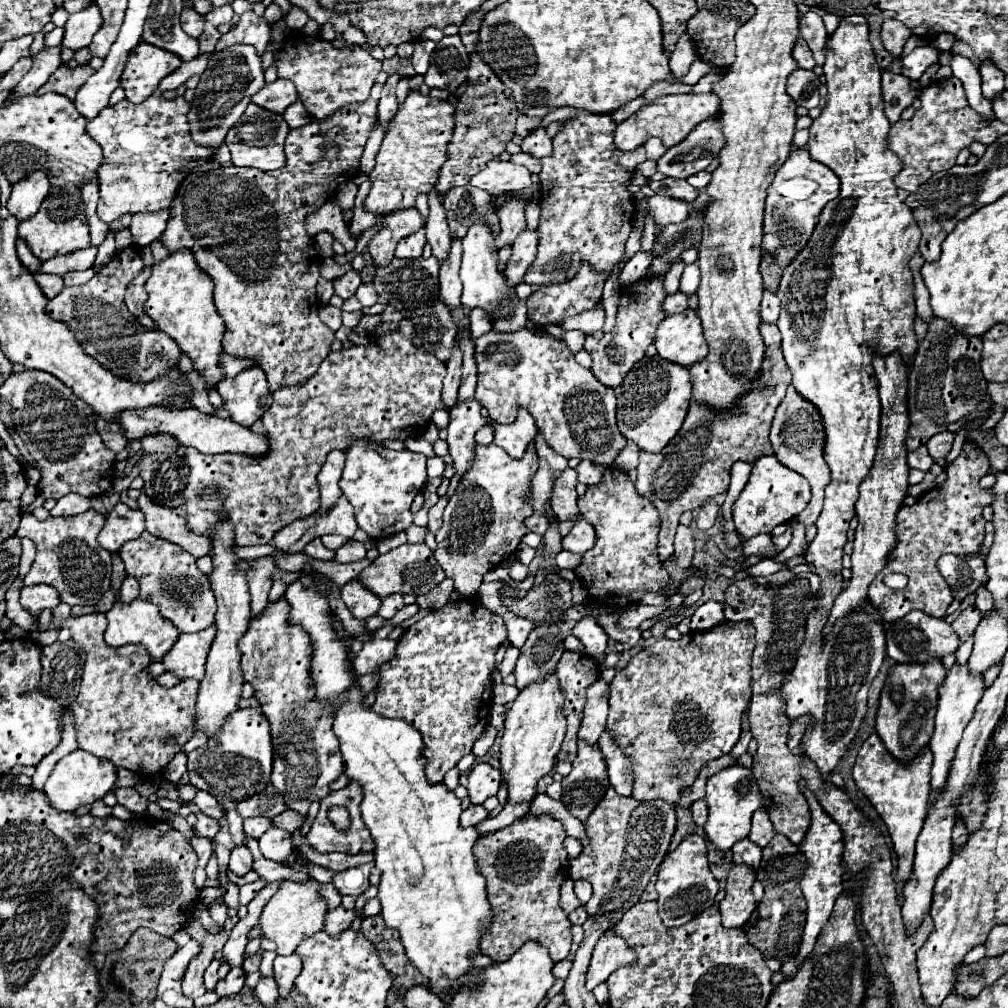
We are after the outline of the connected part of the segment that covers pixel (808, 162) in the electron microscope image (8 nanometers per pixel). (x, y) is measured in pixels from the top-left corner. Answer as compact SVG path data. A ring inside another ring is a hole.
M792 149L788 161L774 173L774 181L768 187L766 211L764 211L764 239L762 249L770 253L780 267L804 247L804 241L816 227L820 209L838 197L838 177L826 165L816 163L806 149Z

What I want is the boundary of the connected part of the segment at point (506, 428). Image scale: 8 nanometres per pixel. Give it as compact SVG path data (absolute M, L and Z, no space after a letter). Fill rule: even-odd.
M524 409L516 411L514 423L492 423L494 427L494 445L502 447L512 457L522 457L528 443L534 439L538 427L532 419L532 415Z

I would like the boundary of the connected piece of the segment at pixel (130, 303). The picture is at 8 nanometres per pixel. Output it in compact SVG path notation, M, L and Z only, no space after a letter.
M144 267L140 275L134 277L134 281L126 289L126 307L128 311L138 317L144 313L144 303L146 303L146 291L144 291L144 281L150 277L150 267Z

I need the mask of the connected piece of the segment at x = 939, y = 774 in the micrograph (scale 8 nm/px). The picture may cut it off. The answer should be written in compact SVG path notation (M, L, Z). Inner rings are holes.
M954 665L948 675L944 685L940 687L940 697L938 697L938 713L936 713L936 727L932 733L932 739L928 743L932 755L934 755L934 763L931 767L931 789L940 789L944 785L944 777L948 777L948 769L952 765L952 757L956 753L956 747L960 743L962 731L966 729L966 725L970 723L970 719L974 717L976 705L982 699L984 693L984 683L982 677L968 677L968 667L966 665Z

